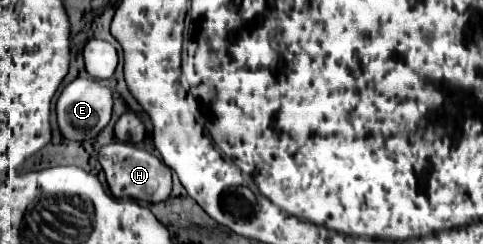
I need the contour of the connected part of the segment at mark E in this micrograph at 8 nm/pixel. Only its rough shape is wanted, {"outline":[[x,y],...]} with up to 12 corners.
{"outline":[[89,77],[57,99],[67,139],[97,137],[111,121],[111,89]]}

